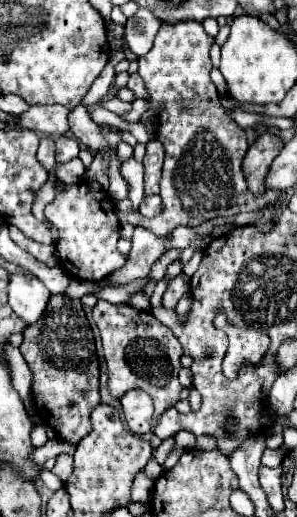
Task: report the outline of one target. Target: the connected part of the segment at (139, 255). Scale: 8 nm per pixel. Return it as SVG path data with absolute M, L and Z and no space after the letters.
M136 227L132 237L132 251L120 271L112 273L112 285L126 285L134 279L144 279L150 275L152 265L166 253L166 241L170 241L170 235L158 237L152 235L146 227Z

